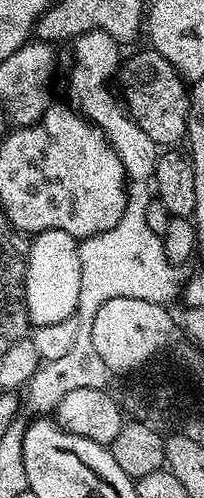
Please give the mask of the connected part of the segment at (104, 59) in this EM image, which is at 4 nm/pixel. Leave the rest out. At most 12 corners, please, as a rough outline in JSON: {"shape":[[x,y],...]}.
{"shape":[[74,40],[74,110],[102,131],[128,180],[154,176],[161,147],[113,86],[120,44]]}

